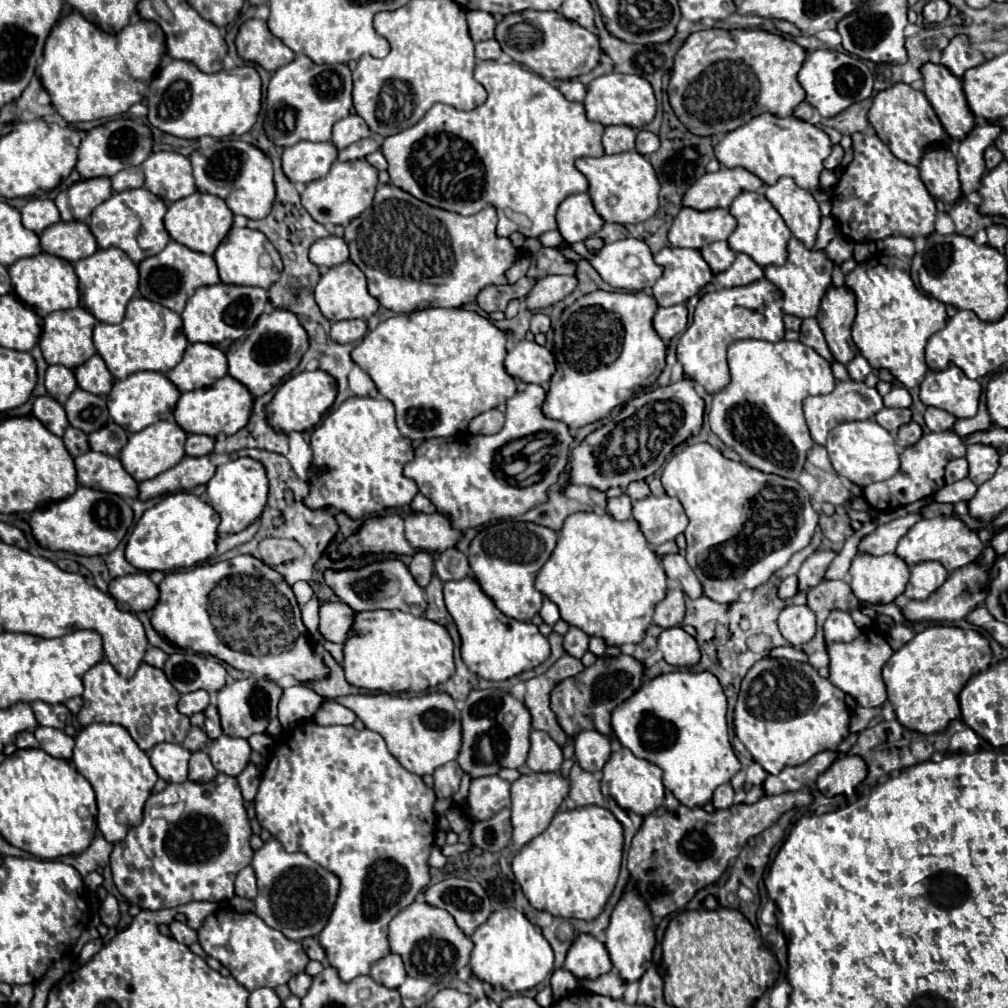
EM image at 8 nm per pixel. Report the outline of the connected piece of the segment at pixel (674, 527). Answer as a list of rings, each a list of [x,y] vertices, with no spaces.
[[[649,495],[633,503],[633,517],[639,521],[647,541],[657,547],[669,539],[675,539],[685,531],[689,519],[683,511],[681,501],[669,495]]]

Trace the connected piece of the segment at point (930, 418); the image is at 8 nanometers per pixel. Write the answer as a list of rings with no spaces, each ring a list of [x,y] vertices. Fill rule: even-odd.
[[[927,407],[925,411],[925,425],[929,431],[949,431],[955,425],[955,417],[951,413],[945,413],[943,409],[937,407]]]

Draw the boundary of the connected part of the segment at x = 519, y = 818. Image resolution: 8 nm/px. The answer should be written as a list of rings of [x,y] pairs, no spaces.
[[[531,773],[531,775],[521,775],[513,785],[511,785],[511,821],[513,821],[513,843],[517,847],[525,845],[539,833],[543,833],[553,815],[557,813],[559,805],[563,799],[569,795],[571,783],[567,777],[561,773]]]

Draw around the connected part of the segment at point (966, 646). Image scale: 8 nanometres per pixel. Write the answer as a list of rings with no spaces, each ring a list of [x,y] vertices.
[[[933,625],[917,633],[909,643],[895,651],[883,667],[889,703],[893,705],[901,725],[919,733],[943,731],[949,721],[961,715],[957,697],[967,679],[985,671],[991,657],[993,653],[989,641],[973,629],[965,631],[959,627]]]

